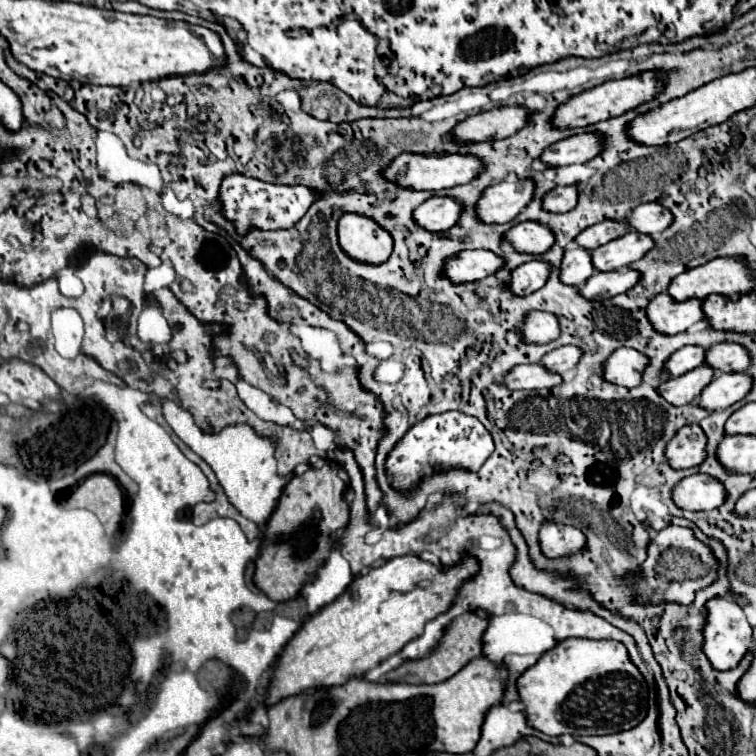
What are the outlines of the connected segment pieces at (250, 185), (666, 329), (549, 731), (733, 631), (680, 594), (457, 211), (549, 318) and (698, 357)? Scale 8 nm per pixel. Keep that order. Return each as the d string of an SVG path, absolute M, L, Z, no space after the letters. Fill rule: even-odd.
M229 175L221 183L223 215L235 223L239 235L247 233L251 225L261 229L293 227L317 199L319 191L307 189L305 185L273 185L245 175Z
M659 293L649 303L647 315L659 333L675 335L703 319L703 309L699 309L699 301L703 301L703 299L671 301L671 297L667 297L667 293Z
M583 637L559 641L557 647L547 651L533 667L529 667L519 677L517 685L521 701L527 703L525 715L529 725L543 731L545 735L555 737L563 733L581 737L581 735L609 735L629 731L647 717L649 709L649 685L641 675L641 671L629 659L627 647L621 641L583 639Z
M711 599L707 603L707 609L709 609L709 621L705 625L705 647L703 649L715 669L719 671L735 669L745 657L745 653L753 647L753 635L751 635L753 629L743 609L731 599Z
M669 525L663 531L659 531L649 545L649 557L641 565L641 577L635 583L639 601L675 601L681 605L691 605L695 601L695 593L703 587L709 587L717 581L717 559L713 551L695 537L693 529L689 527L677 527ZM669 561L671 563L671 581L669 581ZM661 565L661 571L659 571Z
M431 197L413 213L415 221L427 231L447 231L459 221L465 207L453 197Z
M531 311L521 327L521 333L529 343L549 343L561 335L559 317L547 311Z
M687 345L681 347L679 351L675 351L671 355L671 359L667 361L667 371L671 377L679 377L699 365L703 365L703 357L705 357L707 349L701 345Z

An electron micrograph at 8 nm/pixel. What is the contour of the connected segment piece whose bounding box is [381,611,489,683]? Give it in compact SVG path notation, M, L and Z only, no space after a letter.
M475 611L463 613L459 615L447 629L445 635L441 637L439 645L435 647L435 651L419 661L407 661L407 665L401 665L399 669L387 673L387 677L383 677L383 683L441 683L447 681L449 677L453 677L455 673L459 673L471 659L479 657L483 653L483 633L489 625L489 617L479 615Z

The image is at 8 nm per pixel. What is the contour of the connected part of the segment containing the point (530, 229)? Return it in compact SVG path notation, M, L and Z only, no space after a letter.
M525 221L525 223L517 223L505 235L505 241L511 243L515 251L543 255L555 245L555 233L551 233L551 227L539 221Z

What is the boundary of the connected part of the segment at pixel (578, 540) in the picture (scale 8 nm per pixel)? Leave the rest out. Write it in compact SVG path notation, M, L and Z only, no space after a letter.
M545 519L539 531L539 541L547 557L559 557L559 555L569 555L579 551L585 545L585 535L573 525Z

